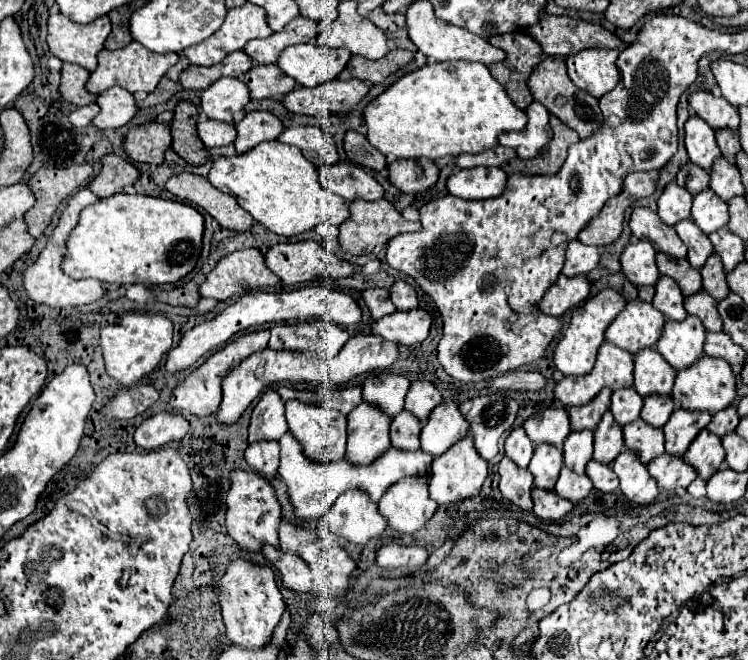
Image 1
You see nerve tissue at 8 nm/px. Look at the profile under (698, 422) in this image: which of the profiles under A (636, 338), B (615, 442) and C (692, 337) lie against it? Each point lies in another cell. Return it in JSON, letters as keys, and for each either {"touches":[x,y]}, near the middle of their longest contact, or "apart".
{"A":"apart","B":"apart","C":"apart"}

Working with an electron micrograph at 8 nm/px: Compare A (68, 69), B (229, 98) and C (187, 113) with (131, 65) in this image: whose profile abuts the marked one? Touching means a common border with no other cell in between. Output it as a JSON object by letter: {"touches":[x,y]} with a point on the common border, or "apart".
{"A":{"touches":[87,88]},"B":"apart","C":"apart"}

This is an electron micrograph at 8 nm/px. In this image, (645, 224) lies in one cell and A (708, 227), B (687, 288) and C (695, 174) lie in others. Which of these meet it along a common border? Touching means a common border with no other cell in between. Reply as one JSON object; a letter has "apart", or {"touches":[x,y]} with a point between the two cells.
{"A":"apart","B":{"touches":[670,256]},"C":"apart"}

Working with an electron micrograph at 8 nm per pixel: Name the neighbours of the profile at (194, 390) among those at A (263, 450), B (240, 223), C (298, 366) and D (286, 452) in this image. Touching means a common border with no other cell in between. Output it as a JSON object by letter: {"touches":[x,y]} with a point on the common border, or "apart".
{"A":"apart","B":"apart","C":{"touches":[230,372]},"D":"apart"}

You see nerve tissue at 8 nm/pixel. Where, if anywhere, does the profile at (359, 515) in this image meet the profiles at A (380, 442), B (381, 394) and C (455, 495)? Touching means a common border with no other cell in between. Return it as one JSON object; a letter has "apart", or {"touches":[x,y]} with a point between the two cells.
{"A":"apart","B":"apart","C":"apart"}

